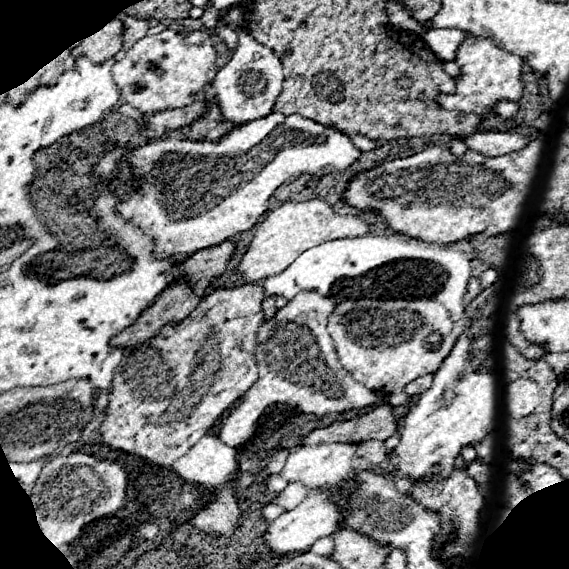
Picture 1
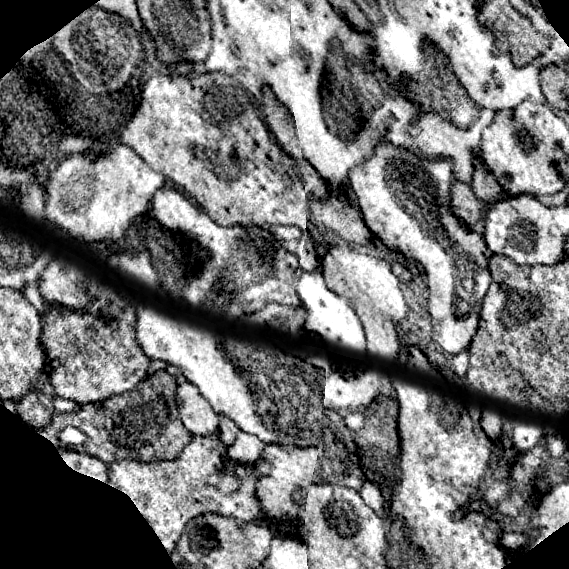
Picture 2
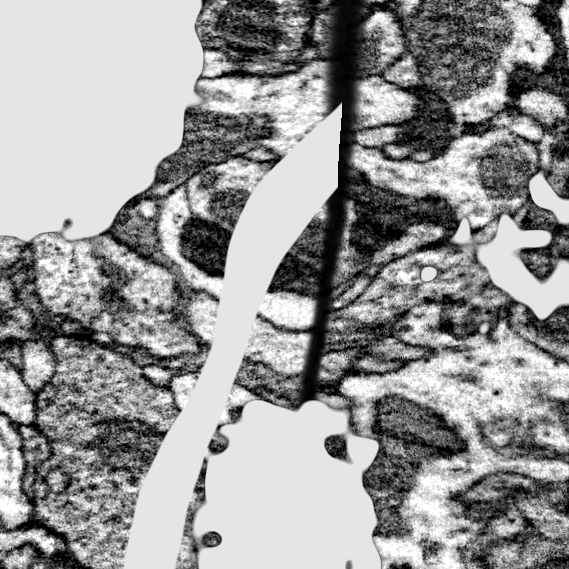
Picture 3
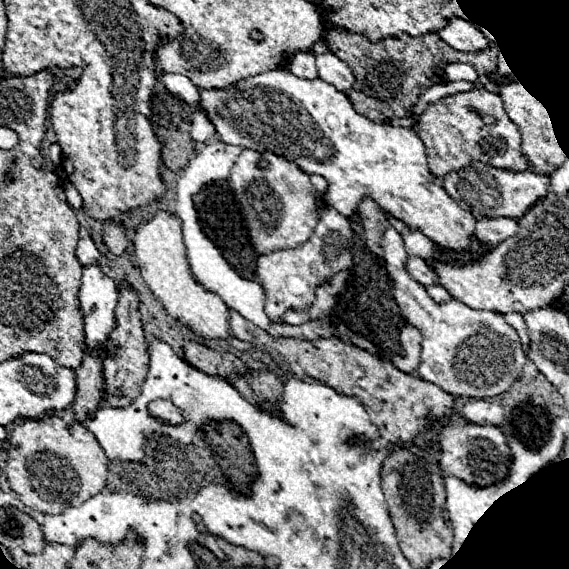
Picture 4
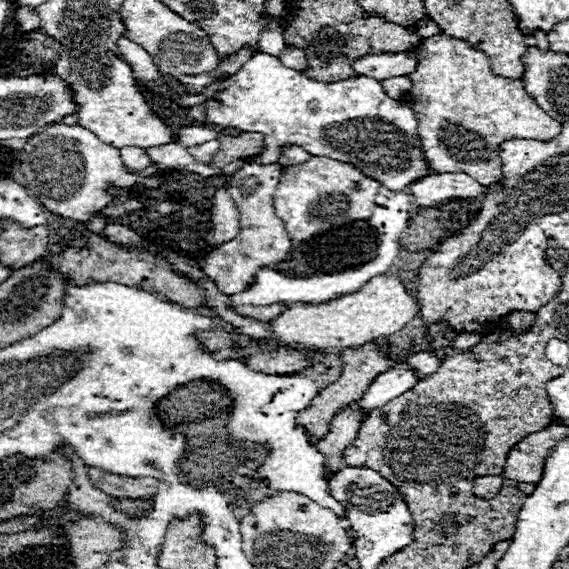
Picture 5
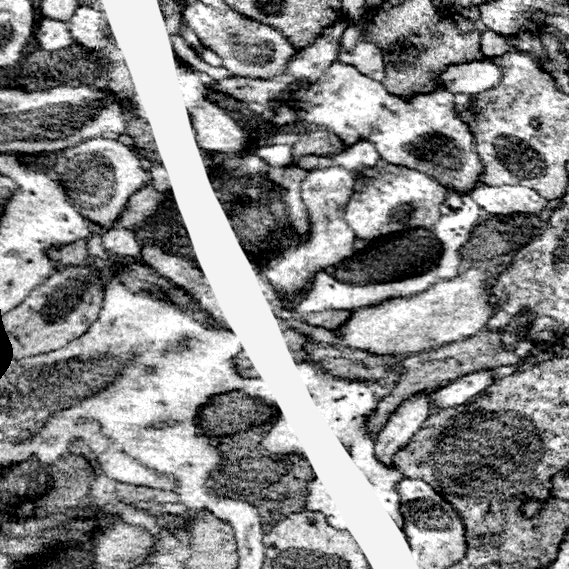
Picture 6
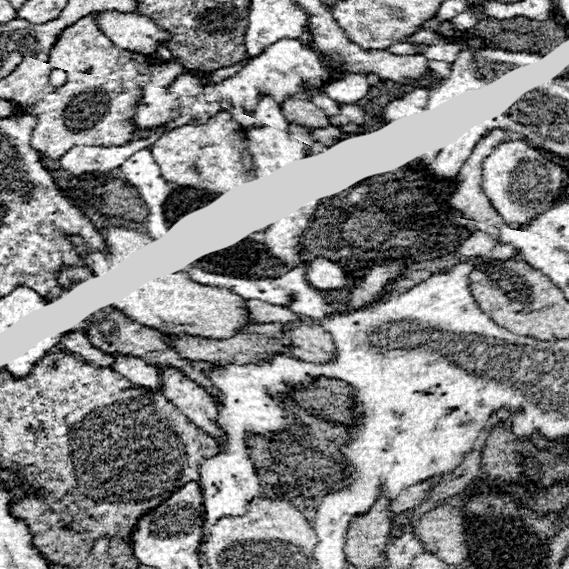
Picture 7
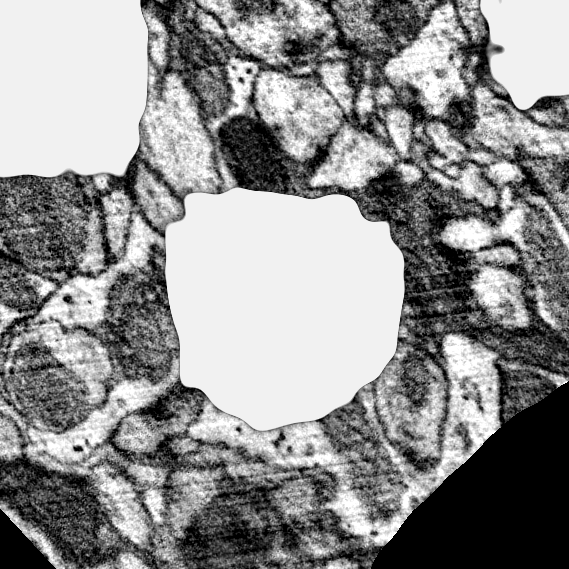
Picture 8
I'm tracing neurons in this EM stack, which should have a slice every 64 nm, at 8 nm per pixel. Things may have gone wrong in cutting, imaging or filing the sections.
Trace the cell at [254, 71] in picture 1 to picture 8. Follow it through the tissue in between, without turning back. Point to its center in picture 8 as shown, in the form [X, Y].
[1, 294]

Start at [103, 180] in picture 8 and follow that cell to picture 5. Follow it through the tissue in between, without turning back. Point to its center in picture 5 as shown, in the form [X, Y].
[394, 383]

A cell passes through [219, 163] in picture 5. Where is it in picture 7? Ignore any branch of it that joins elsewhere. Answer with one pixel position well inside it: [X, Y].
[303, 113]

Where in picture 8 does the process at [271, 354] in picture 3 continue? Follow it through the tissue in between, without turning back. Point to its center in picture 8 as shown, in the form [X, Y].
[168, 125]

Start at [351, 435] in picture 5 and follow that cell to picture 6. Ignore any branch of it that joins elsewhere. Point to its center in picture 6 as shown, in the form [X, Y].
[400, 430]

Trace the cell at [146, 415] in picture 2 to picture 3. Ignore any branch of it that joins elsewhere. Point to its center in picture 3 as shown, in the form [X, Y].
[252, 24]

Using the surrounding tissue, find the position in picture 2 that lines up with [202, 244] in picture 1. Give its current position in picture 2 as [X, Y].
[356, 194]

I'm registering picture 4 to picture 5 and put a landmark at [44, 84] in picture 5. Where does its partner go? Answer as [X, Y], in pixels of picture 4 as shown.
[553, 309]

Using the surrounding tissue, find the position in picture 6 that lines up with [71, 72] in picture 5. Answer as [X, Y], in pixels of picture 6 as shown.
[100, 90]

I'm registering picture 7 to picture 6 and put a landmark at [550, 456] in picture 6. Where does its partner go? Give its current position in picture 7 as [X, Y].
[64, 457]

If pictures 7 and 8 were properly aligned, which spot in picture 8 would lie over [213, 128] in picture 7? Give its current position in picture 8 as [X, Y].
[318, 109]

